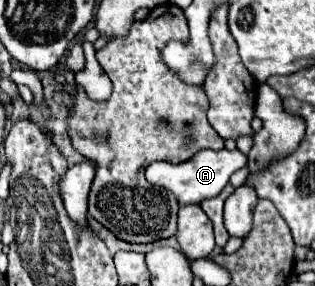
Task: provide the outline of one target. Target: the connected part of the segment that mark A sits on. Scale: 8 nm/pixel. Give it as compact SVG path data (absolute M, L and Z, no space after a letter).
M202 149L192 159L184 161L184 163L178 163L178 165L156 161L146 169L146 177L152 185L170 189L178 197L180 205L190 205L190 203L200 203L202 199L208 199L208 197L216 197L228 185L230 175L234 171L242 169L246 163L248 163L246 155L242 155L238 149L234 149L234 151Z

